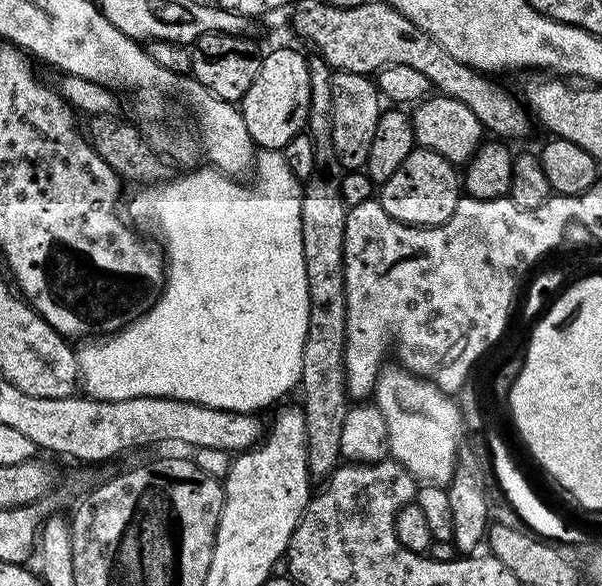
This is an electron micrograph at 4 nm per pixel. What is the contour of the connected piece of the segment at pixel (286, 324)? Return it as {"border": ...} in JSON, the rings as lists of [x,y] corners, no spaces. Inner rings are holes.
{"border":[[[261,149],[255,157],[255,178],[257,177],[257,186],[252,189],[249,185],[241,185],[245,183],[238,183],[232,177],[226,177],[224,173],[218,171],[218,169],[212,167],[194,168],[192,171],[186,172],[185,177],[179,177],[175,181],[174,179],[166,180],[164,183],[149,183],[134,195],[129,201],[129,217],[128,220],[132,222],[138,230],[145,229],[150,225],[155,232],[161,236],[160,244],[163,246],[163,256],[167,262],[167,280],[165,288],[161,291],[161,296],[149,310],[147,310],[138,321],[132,321],[131,324],[126,325],[124,329],[118,329],[116,333],[106,336],[104,339],[97,339],[92,342],[91,347],[85,347],[80,350],[80,353],[84,355],[85,362],[91,367],[95,367],[97,374],[97,389],[99,391],[106,392],[110,401],[123,401],[125,399],[131,399],[132,397],[170,397],[171,399],[177,399],[179,401],[190,401],[195,405],[202,405],[203,407],[222,409],[228,413],[257,413],[265,409],[268,405],[276,406],[277,400],[280,397],[285,397],[289,392],[298,388],[301,380],[301,372],[303,371],[303,343],[307,339],[307,327],[309,326],[309,296],[307,295],[307,267],[305,266],[305,260],[303,259],[303,223],[301,222],[301,191],[303,188],[302,182],[297,180],[297,176],[291,171],[291,167],[287,167],[287,159],[284,152],[276,149]]]}

